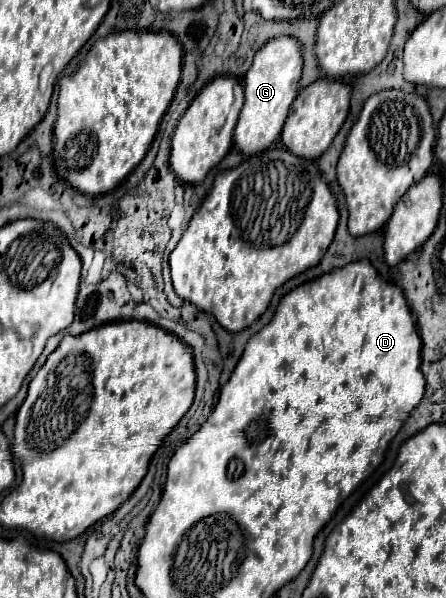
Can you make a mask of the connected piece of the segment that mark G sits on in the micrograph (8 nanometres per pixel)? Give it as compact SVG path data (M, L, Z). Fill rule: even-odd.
M281 35L269 39L253 59L251 69L245 75L245 105L235 127L235 145L243 155L255 155L265 151L281 135L281 127L287 119L291 103L299 91L303 67L303 47L295 37Z

